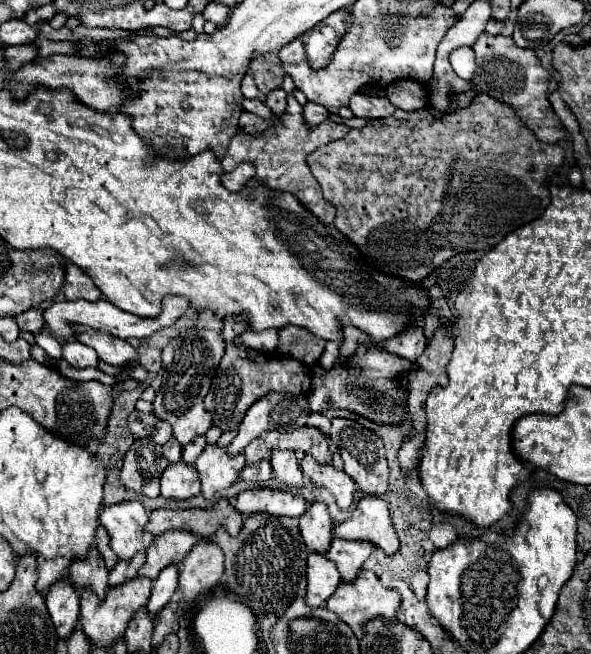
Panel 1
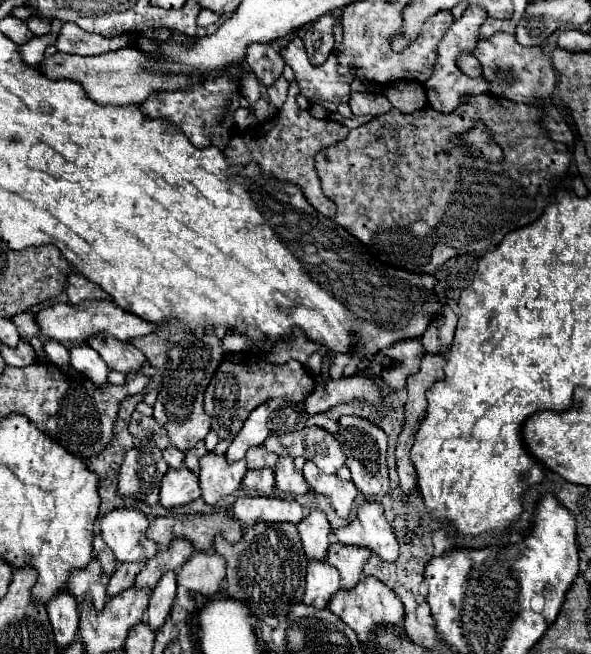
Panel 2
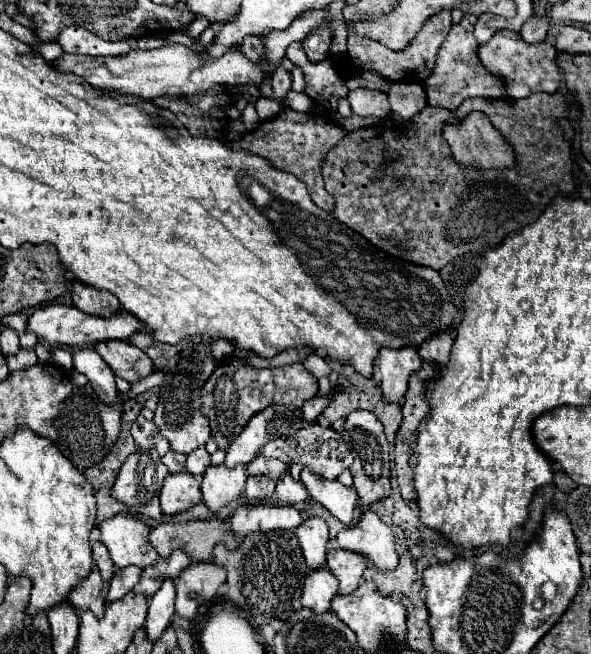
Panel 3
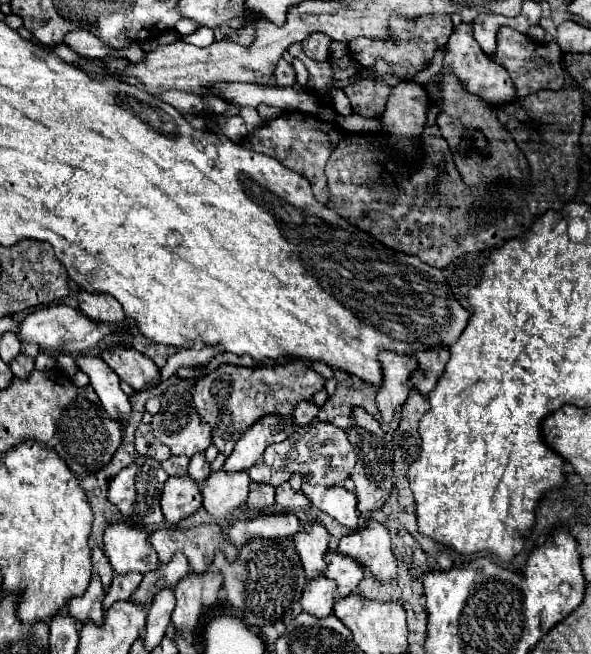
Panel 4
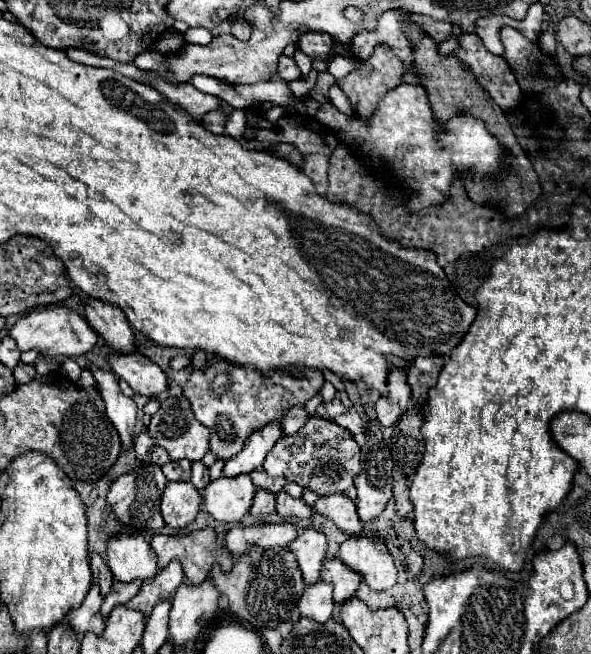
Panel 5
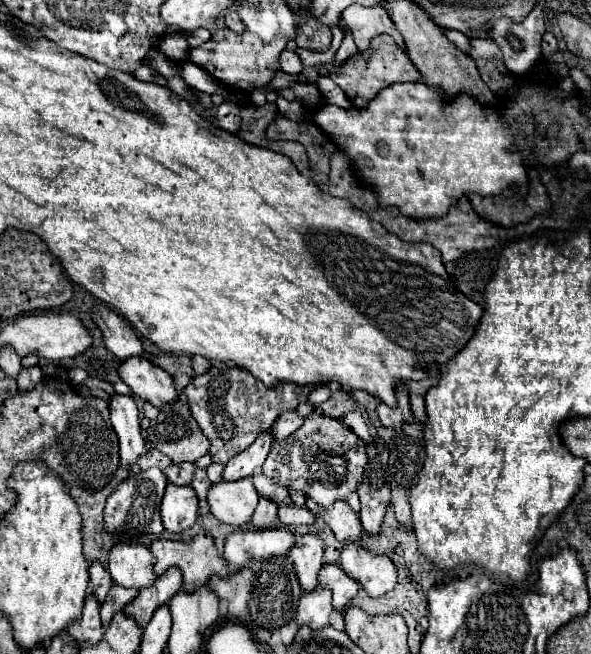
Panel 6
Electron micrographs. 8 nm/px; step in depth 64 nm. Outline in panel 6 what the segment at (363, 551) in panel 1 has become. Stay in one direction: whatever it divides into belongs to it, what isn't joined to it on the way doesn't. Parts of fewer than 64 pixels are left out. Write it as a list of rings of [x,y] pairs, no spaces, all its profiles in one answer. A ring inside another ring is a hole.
[[[326,564],[320,574],[318,574],[318,582],[320,588],[330,588],[332,596],[334,596],[334,610],[344,612],[348,602],[358,594],[360,586],[356,580],[352,580],[350,576],[346,576],[346,572],[342,572],[340,566],[334,564]]]

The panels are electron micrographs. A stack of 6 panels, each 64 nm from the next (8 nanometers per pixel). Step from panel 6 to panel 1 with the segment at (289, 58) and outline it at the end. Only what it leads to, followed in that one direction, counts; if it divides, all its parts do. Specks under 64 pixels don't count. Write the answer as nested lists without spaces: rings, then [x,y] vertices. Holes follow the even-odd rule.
[[[278,88],[274,92],[270,92],[266,96],[266,106],[274,112],[274,114],[282,114],[286,110],[286,92],[284,88]]]

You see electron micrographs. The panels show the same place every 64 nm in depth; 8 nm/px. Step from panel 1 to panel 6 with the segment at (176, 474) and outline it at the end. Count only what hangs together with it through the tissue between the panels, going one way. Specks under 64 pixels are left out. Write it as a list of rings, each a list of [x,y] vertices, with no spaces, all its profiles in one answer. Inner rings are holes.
[[[168,484],[162,498],[160,514],[162,514],[162,524],[168,532],[178,534],[194,526],[198,518],[198,498],[194,488]]]

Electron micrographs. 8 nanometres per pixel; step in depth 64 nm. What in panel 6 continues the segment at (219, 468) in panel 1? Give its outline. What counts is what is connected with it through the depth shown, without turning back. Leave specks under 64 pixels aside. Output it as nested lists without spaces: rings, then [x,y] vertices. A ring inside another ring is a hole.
[[[252,478],[236,482],[218,482],[208,492],[210,512],[224,524],[242,528],[252,520],[252,514],[258,506],[258,492],[252,486]]]

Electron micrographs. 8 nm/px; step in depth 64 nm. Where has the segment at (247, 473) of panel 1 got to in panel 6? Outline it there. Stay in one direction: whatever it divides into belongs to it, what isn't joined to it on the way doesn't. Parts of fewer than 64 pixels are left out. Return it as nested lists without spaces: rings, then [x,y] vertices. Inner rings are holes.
[[[260,498],[260,504],[252,516],[252,524],[256,530],[268,530],[268,528],[274,528],[276,526],[276,516],[278,512],[278,506],[266,498]]]

